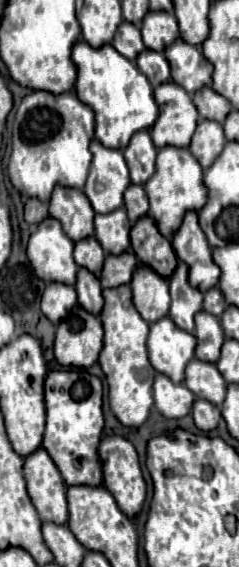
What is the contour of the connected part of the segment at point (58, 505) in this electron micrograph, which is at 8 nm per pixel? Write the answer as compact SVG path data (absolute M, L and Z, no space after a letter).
M44 448L34 450L24 456L24 480L28 496L40 514L42 522L66 524L68 520L68 504L66 504L66 484L50 460Z

